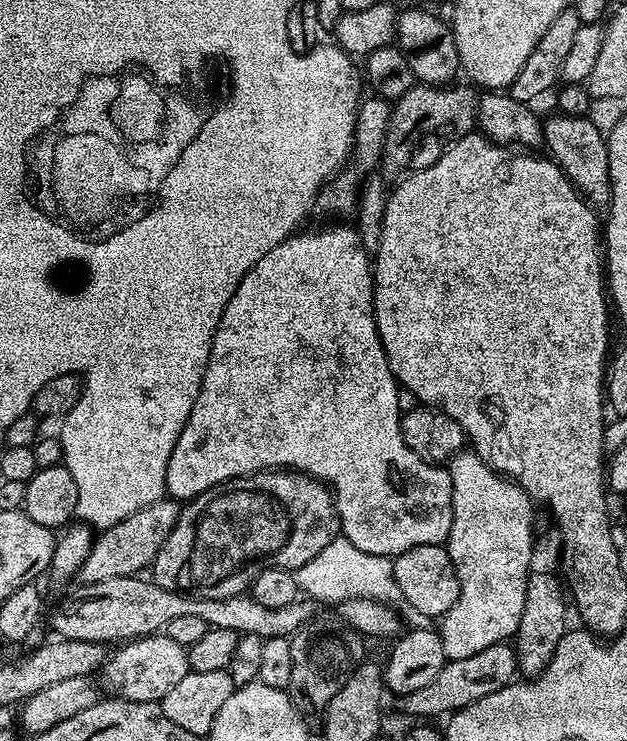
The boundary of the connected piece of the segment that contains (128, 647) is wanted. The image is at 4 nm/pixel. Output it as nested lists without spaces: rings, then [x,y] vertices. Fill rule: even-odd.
[[[163,634],[141,636],[138,640],[121,643],[109,655],[102,669],[102,677],[108,683],[113,697],[130,702],[158,702],[177,682],[182,682],[190,671],[188,650],[174,638]]]

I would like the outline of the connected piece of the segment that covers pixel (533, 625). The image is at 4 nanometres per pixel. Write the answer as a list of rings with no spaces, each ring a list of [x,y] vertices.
[[[546,572],[529,573],[526,588],[525,605],[521,621],[518,624],[512,645],[516,654],[517,671],[525,679],[535,679],[548,667],[554,656],[558,642],[564,637],[566,625],[566,592],[563,583]]]

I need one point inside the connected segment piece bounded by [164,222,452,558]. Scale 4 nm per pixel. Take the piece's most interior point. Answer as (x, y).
(297, 379)

